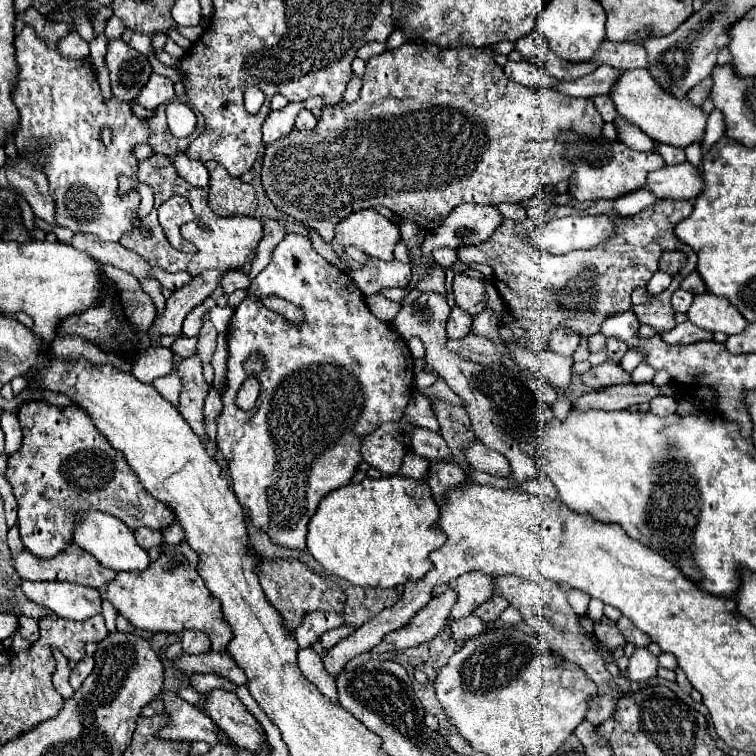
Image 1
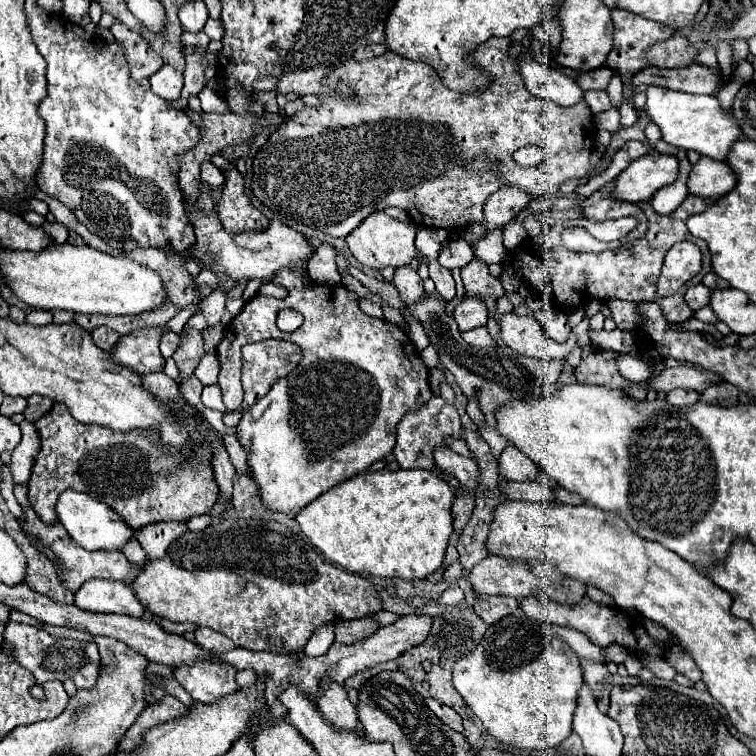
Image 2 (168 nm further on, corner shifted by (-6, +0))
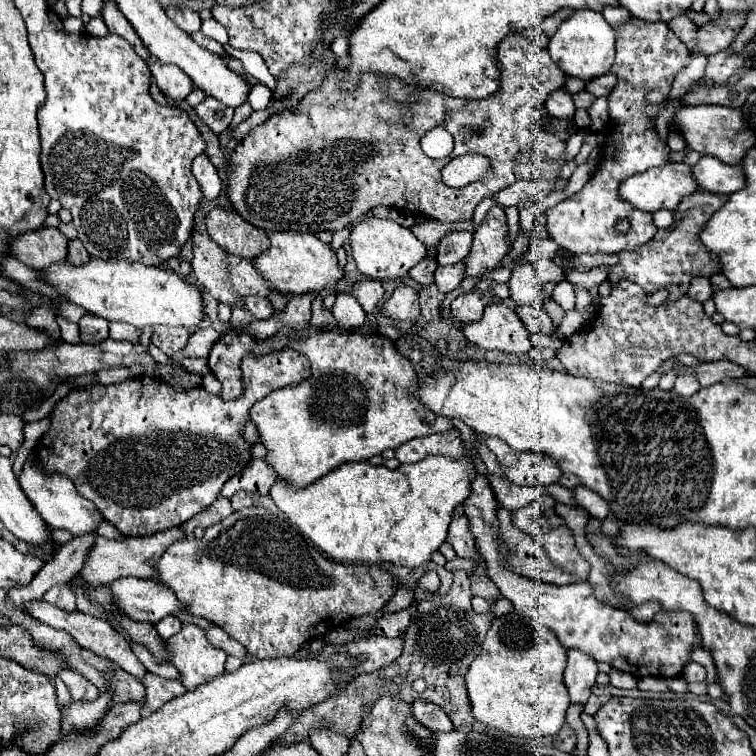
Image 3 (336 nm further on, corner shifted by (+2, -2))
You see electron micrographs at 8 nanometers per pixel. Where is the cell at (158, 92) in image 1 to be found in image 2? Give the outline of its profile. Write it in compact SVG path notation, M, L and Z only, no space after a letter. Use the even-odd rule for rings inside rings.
M162 66L150 78L150 84L152 84L152 92L158 94L160 98L164 98L164 100L178 100L180 92L182 92L184 78L172 66Z

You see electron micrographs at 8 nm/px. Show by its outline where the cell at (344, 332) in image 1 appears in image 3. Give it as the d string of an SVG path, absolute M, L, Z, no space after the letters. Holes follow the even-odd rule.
M282 328L278 334L282 338L276 338L274 342L258 342L252 336L248 336L242 330L230 330L230 334L222 336L208 356L208 366L212 374L222 382L222 398L234 400L242 396L244 384L242 384L242 370L240 364L244 356L248 354L268 354L272 350L300 350L310 364L312 364L312 376L310 380L298 384L298 386L286 386L282 390L276 390L274 394L268 394L262 402L254 404L252 408L252 422L258 426L258 432L262 436L264 446L268 448L266 462L276 470L278 476L284 480L290 480L294 488L304 488L324 476L326 472L338 468L344 462L360 462L368 460L376 454L382 454L386 448L398 448L404 442L428 436L434 432L444 432L454 428L452 420L438 416L430 410L424 410L418 400L410 398L410 390L416 384L416 372L414 364L410 364L394 346L392 340L380 336L380 334L332 334L330 330L312 332L306 340L298 342L288 338L292 330L304 330L304 328Z

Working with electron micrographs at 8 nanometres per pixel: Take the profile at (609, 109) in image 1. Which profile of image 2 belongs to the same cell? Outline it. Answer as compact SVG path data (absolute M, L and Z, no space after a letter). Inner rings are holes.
M586 90L584 92L584 100L586 100L586 104L590 104L594 114L606 112L606 110L612 108L612 102L610 102L606 90Z

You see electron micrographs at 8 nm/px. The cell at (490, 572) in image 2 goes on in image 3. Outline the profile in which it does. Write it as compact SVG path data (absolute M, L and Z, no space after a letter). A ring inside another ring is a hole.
M498 508L498 522L500 522L500 536L506 540L506 548L510 550L510 568L518 570L534 580L550 582L550 584L574 584L576 576L558 568L542 546L534 542L532 536L520 532L512 524L512 512L506 508Z

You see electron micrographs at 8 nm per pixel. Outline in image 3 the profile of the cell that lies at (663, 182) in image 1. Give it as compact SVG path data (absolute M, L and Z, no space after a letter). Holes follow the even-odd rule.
M702 156L692 168L700 190L714 194L734 194L746 186L746 176L742 166L730 166L714 156Z

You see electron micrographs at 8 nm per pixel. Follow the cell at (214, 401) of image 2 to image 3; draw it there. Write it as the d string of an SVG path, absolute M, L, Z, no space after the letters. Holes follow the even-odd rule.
M206 374L202 386L204 386L204 390L210 392L210 394L220 394L220 392L222 392L222 384L220 384L220 380L218 380L214 374Z

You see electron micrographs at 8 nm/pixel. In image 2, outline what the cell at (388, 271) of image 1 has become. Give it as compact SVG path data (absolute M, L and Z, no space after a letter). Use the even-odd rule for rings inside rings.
M410 266L398 268L392 282L394 282L394 286L398 288L400 298L402 298L406 304L412 304L412 302L420 300L422 294L424 294L422 278L420 278L418 272L416 272L414 268L410 268Z

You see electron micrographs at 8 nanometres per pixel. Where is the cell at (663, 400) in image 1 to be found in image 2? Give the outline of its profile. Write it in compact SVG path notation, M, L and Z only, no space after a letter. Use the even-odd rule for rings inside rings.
M682 388L674 390L674 392L668 392L666 394L666 402L672 404L674 408L682 408L682 406L690 406L698 400L698 392L684 392Z

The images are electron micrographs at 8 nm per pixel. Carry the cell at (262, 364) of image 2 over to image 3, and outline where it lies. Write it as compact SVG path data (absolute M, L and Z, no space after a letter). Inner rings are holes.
M292 350L244 358L240 368L246 390L240 398L230 402L208 394L202 386L174 390L164 380L152 376L136 376L120 384L94 384L84 390L72 390L52 412L50 430L36 448L36 452L44 452L38 460L46 472L72 478L76 490L92 500L100 514L124 536L150 536L172 526L182 526L186 520L206 510L206 506L218 498L220 488L252 462L252 444L246 442L242 434L250 420L250 408L270 392L296 386L310 378L310 362L306 362L304 354Z

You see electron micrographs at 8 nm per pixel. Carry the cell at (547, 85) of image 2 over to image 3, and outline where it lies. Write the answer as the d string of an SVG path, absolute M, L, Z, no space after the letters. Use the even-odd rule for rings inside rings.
M556 90L554 94L550 94L550 98L546 100L546 108L548 114L560 120L572 120L574 118L574 102L572 96L566 90Z

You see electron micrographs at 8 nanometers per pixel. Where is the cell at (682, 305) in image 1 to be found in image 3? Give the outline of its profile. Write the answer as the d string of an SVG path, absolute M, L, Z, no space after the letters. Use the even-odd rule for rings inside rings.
M702 276L694 278L694 282L690 284L690 290L688 290L688 296L696 302L706 302L708 298L712 298L712 294L714 294L714 290L712 290L710 280L702 278Z

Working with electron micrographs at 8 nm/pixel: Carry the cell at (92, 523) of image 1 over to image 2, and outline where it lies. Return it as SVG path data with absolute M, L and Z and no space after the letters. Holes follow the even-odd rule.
M66 490L62 492L58 504L56 504L56 512L60 518L60 524L68 530L70 538L74 542L78 542L84 550L104 550L104 552L122 552L124 546L134 538L134 530L122 520L122 516L118 516L112 508L108 508L106 504L100 504L98 500L74 492L74 490Z

